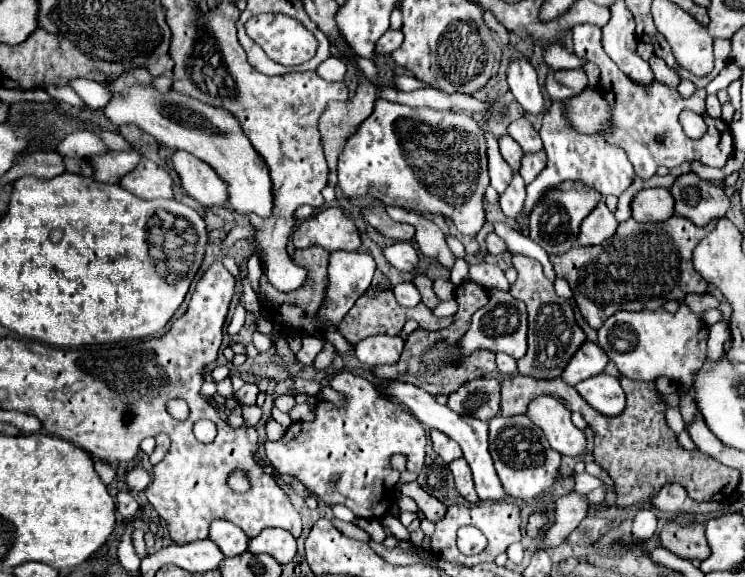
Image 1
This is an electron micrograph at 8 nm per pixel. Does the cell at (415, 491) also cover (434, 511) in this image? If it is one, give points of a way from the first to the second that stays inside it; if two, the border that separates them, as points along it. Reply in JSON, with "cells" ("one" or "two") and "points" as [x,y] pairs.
{"cells":"one","points":[[427,507]]}

